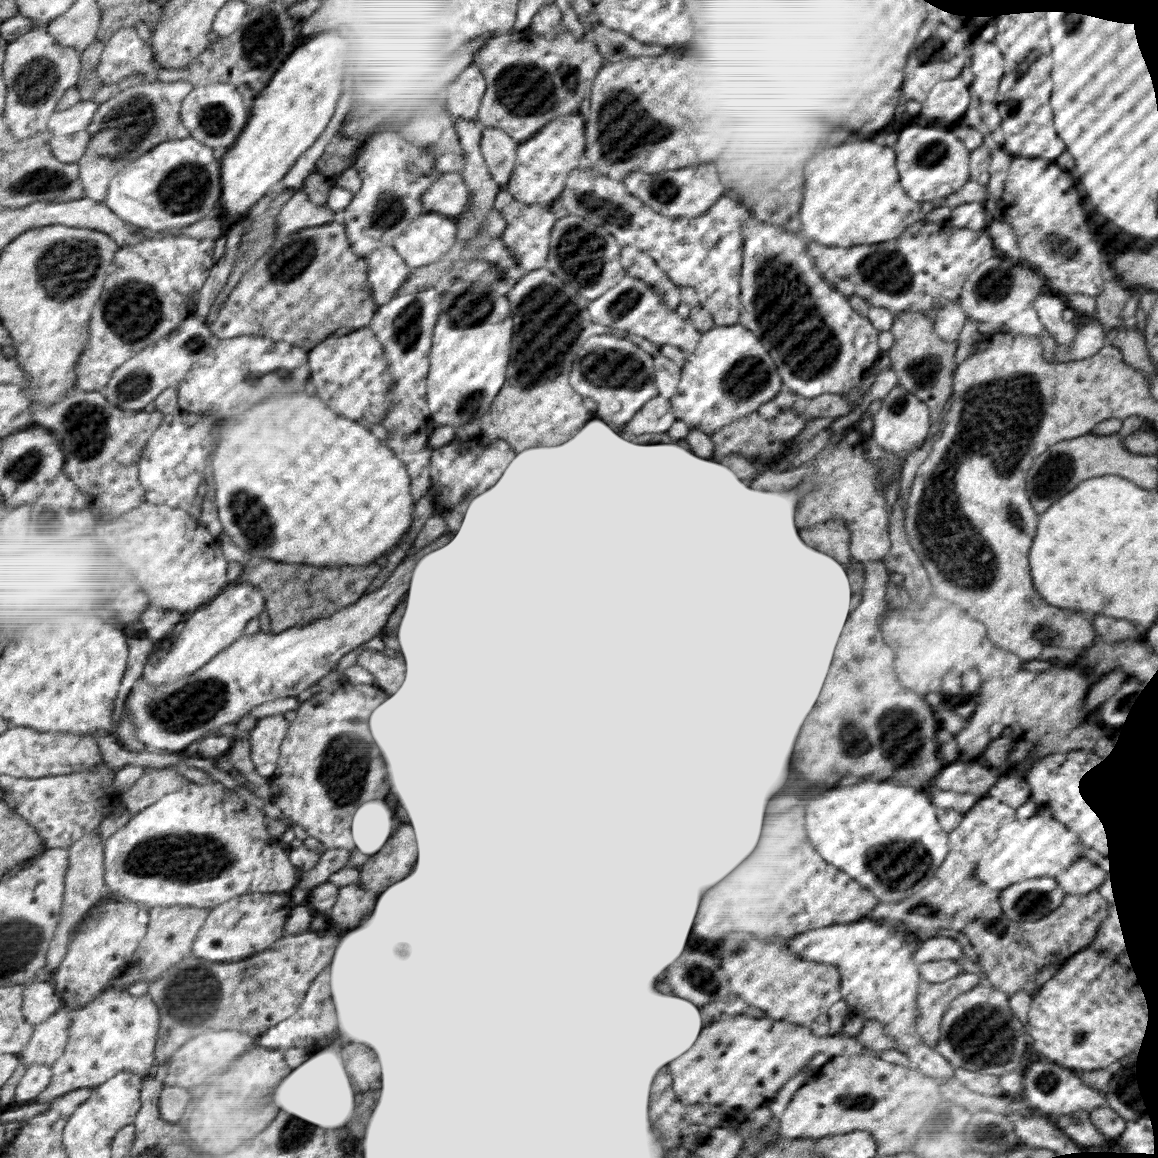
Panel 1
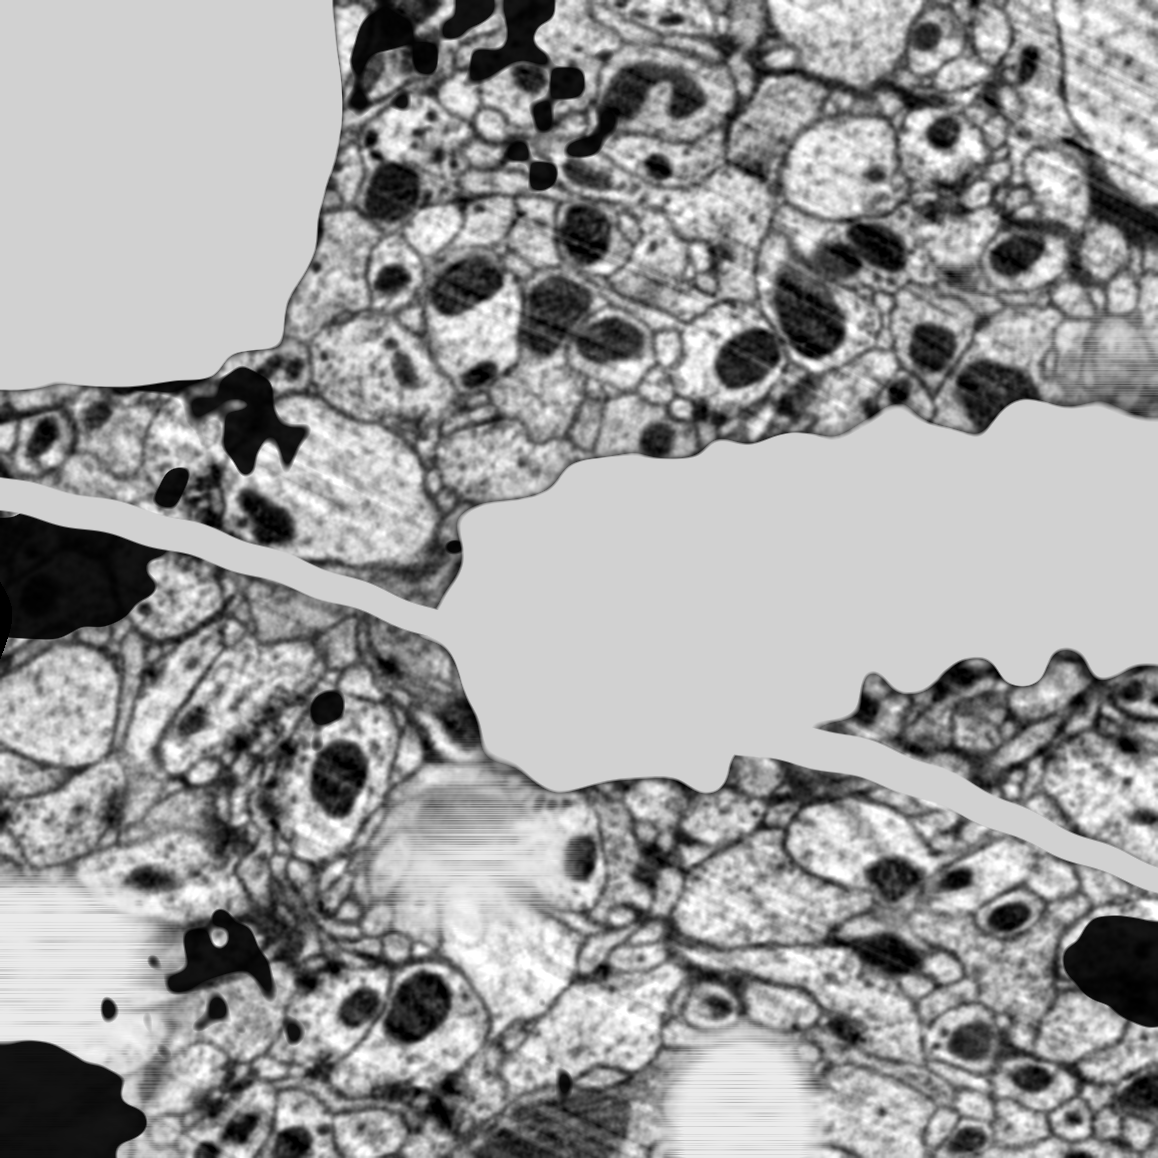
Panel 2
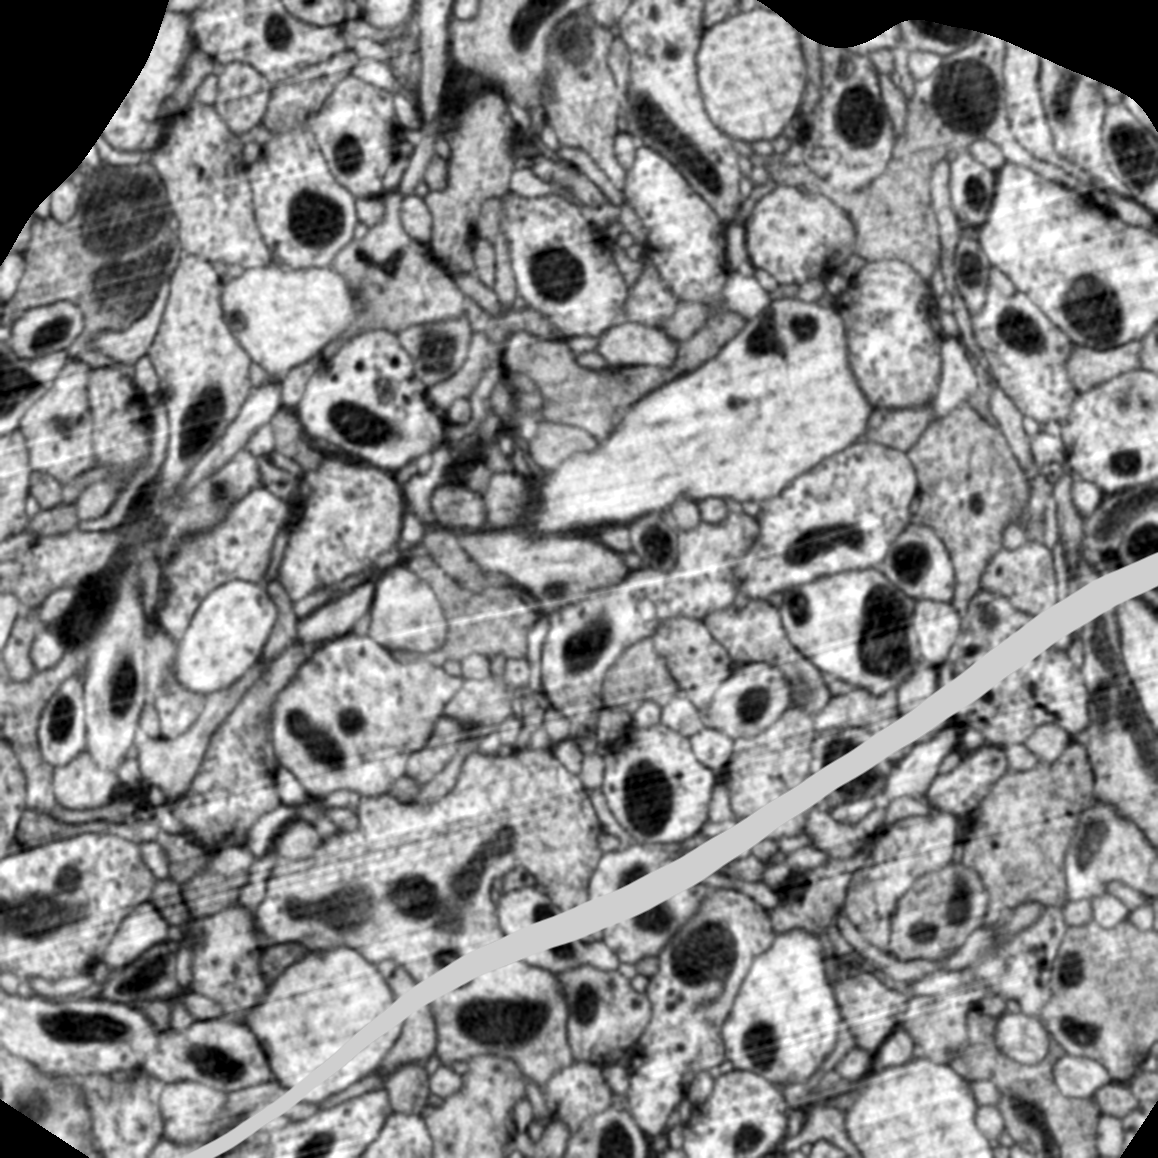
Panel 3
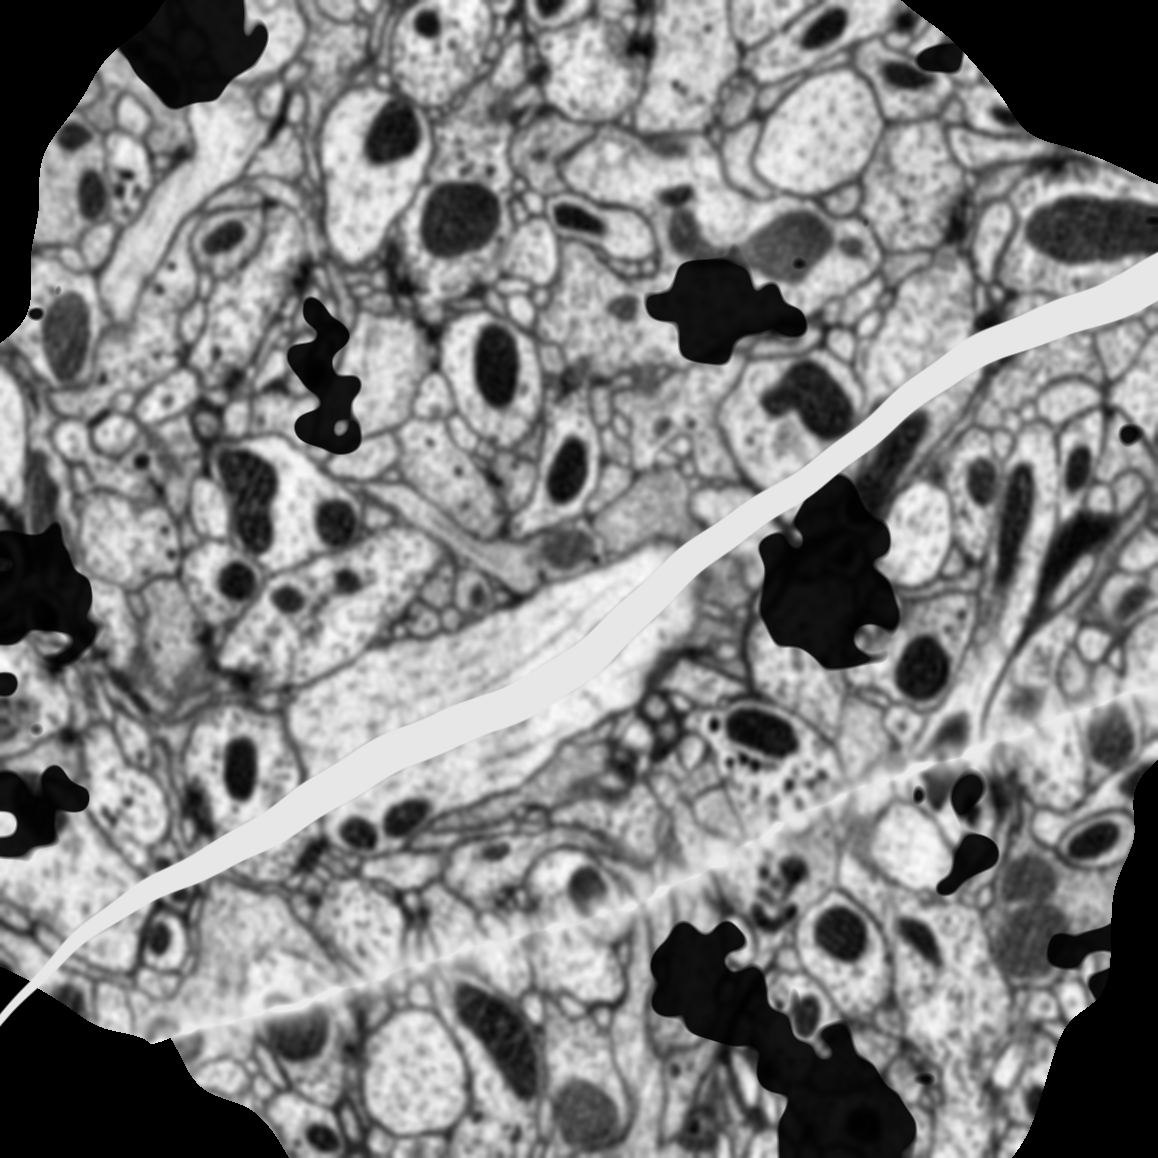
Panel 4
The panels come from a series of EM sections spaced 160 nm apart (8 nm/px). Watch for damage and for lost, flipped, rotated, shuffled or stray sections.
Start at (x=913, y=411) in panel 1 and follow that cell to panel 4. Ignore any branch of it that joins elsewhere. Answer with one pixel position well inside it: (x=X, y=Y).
(x=623, y=233)

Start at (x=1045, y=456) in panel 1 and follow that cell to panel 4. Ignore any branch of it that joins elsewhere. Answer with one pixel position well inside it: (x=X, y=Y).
(x=739, y=145)

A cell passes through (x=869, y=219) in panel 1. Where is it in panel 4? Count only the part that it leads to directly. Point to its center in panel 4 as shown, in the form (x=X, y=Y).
(x=375, y=146)

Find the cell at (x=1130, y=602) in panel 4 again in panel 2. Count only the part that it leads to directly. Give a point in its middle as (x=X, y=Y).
(x=959, y=1078)

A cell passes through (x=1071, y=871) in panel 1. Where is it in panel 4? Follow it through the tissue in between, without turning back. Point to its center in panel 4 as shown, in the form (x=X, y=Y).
(x=1061, y=401)

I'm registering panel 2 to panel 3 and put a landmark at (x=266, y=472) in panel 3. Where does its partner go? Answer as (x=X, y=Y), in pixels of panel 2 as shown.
(x=666, y=897)

